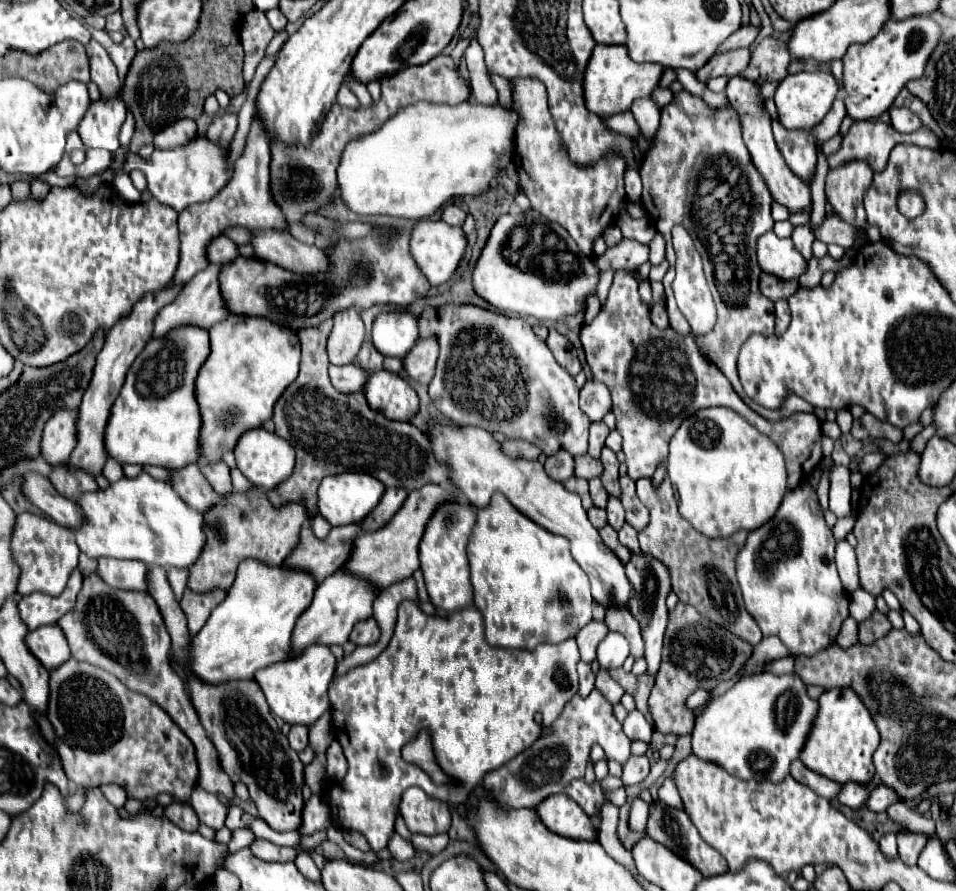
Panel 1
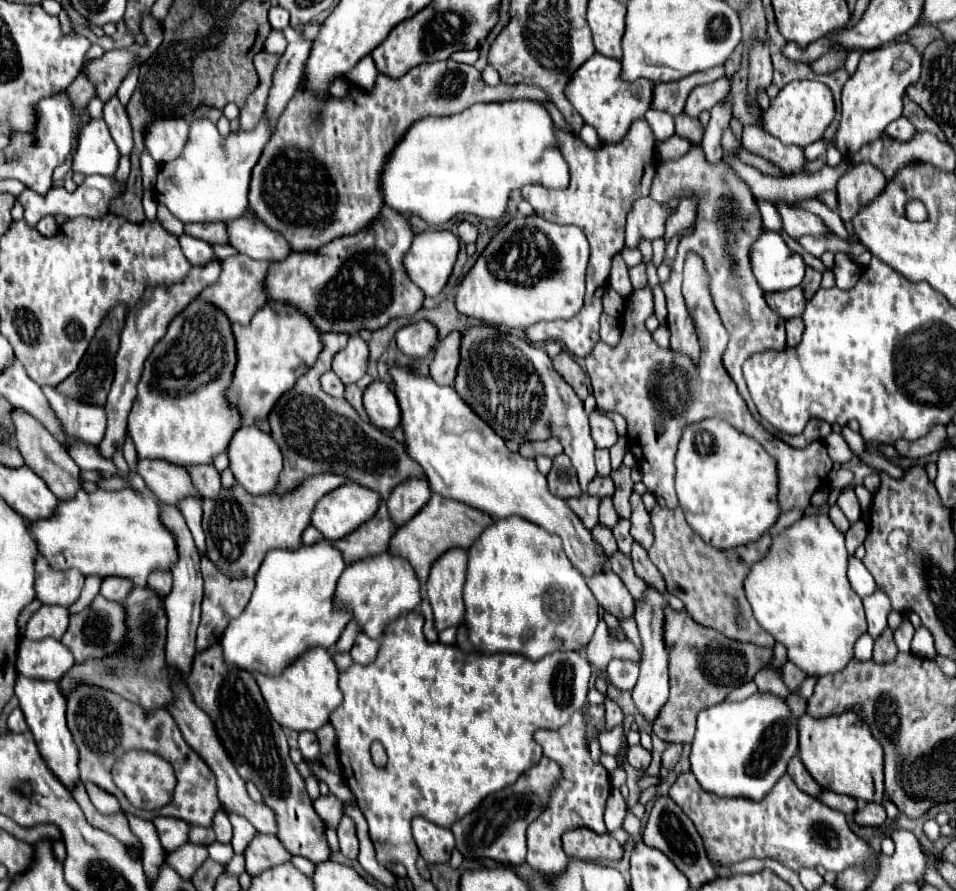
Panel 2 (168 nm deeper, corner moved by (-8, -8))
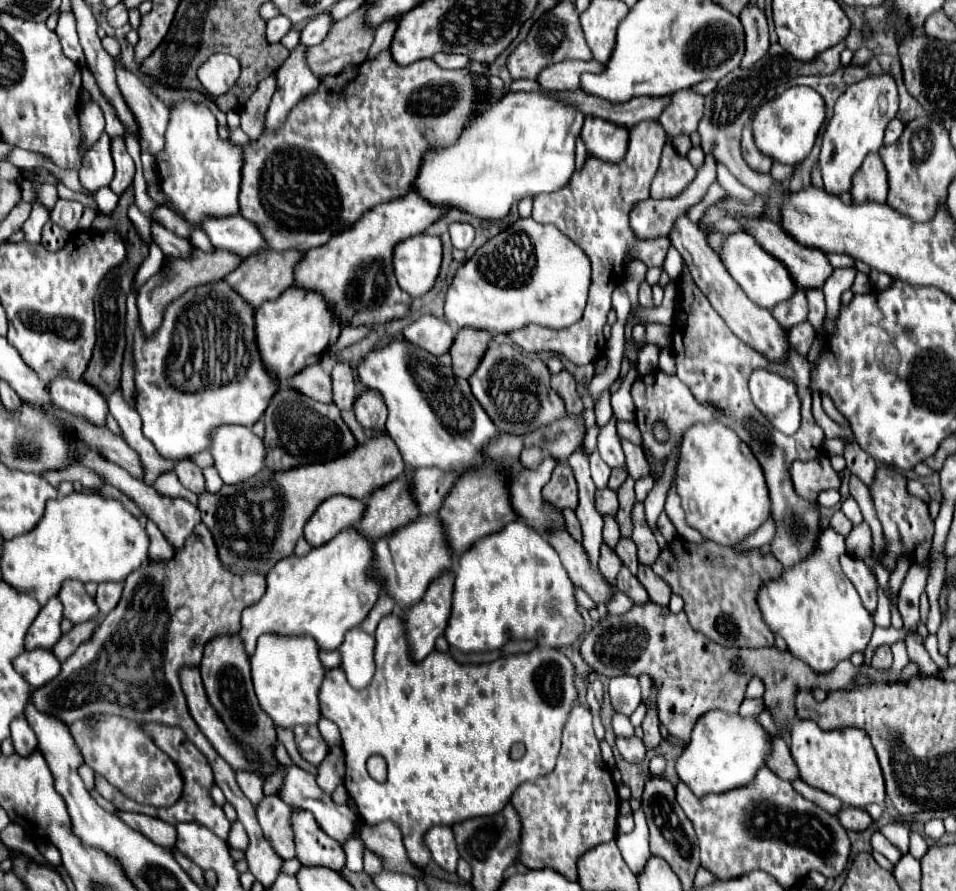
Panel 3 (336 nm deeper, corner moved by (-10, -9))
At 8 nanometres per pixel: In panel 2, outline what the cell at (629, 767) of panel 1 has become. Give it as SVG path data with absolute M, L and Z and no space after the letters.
M629 746L629 756L627 756L627 762L639 770L639 772L645 772L649 768L649 762L651 762L651 754L641 746Z

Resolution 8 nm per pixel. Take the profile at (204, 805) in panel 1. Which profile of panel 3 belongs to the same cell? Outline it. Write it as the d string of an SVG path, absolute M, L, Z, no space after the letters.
M235 821L233 825L231 825L231 833L229 833L229 841L227 841L231 847L235 847L235 849L247 849L247 845L249 845L249 837L247 837L247 833L245 833L245 829L243 829L243 825L239 823L239 821Z

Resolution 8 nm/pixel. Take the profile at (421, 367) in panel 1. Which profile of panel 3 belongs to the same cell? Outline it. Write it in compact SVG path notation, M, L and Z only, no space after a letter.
M461 329L457 333L451 349L453 371L457 373L457 377L469 379L475 373L491 341L493 341L493 333L481 329Z

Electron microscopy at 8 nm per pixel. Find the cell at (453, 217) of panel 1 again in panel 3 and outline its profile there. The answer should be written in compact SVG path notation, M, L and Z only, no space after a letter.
M451 223L449 235L451 235L451 243L455 249L467 249L473 243L475 231L469 223Z

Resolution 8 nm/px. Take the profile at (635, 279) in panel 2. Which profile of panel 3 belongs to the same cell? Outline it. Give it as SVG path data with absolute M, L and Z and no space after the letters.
M643 281L641 287L639 287L639 305L645 307L645 309L653 309L653 297L651 297L651 287Z

